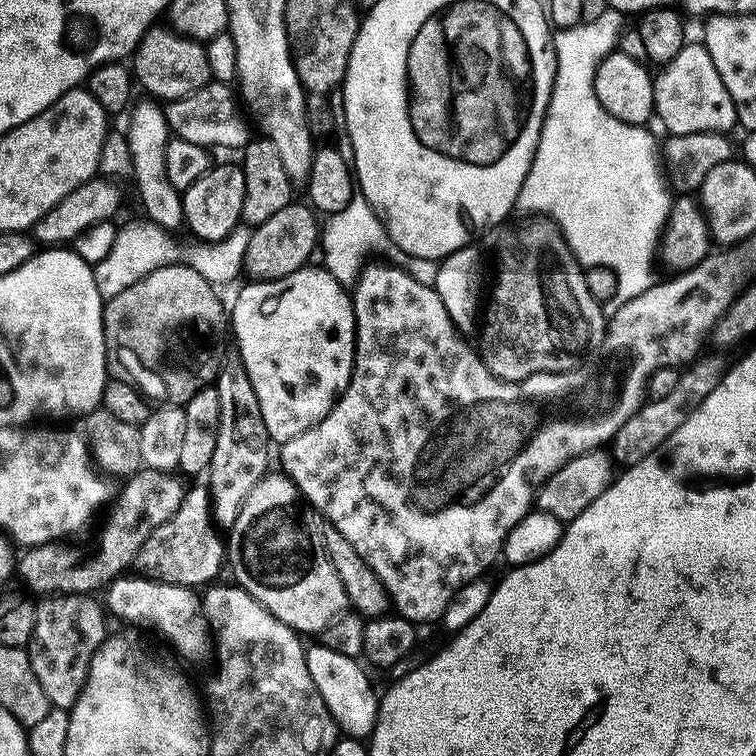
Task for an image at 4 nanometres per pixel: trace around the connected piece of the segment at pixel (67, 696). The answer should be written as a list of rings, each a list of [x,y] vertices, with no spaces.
[[[65,592],[45,595],[37,603],[34,634],[31,642],[26,645],[26,651],[30,658],[30,666],[34,666],[34,674],[38,677],[38,682],[42,685],[42,691],[46,693],[51,707],[70,710],[75,706],[76,700],[80,697],[80,691],[84,689],[84,683],[90,670],[90,662],[96,651],[104,645],[106,639],[104,616],[106,617],[106,612],[101,601],[99,604],[96,599],[97,597],[92,594]]]

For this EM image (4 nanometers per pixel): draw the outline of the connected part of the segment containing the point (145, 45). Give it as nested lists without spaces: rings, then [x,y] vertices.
[[[166,26],[149,28],[131,57],[130,68],[134,73],[135,83],[139,87],[141,84],[149,92],[145,92],[149,97],[160,102],[184,99],[202,90],[212,80],[212,71],[210,62],[206,58],[204,44],[199,40],[179,36]]]

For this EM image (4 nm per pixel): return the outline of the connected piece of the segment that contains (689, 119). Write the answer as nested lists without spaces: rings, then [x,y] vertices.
[[[685,43],[683,50],[655,73],[652,93],[654,116],[664,123],[665,133],[674,136],[699,132],[728,134],[732,127],[737,127],[734,102],[703,43]]]

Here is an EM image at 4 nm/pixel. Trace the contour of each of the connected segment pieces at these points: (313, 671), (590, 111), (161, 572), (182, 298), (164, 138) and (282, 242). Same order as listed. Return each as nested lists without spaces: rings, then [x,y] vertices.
[[[323,644],[309,645],[305,649],[307,673],[314,680],[315,688],[322,694],[327,709],[336,722],[337,729],[349,739],[369,739],[379,719],[379,697],[375,696],[369,678],[360,668],[355,657],[339,654]]]
[[[607,10],[594,21],[583,21],[578,26],[562,28],[555,33],[556,77],[552,97],[548,103],[548,112],[544,115],[536,156],[516,199],[520,210],[544,215],[560,227],[570,250],[585,269],[609,268],[616,276],[616,296],[621,301],[632,300],[652,287],[654,251],[670,207],[665,177],[662,172],[660,177],[656,169],[658,144],[652,141],[651,134],[647,132],[649,129],[614,118],[601,106],[594,94],[596,67],[611,52],[617,51],[626,28],[624,20],[621,13]]]
[[[189,487],[176,514],[146,538],[136,555],[135,567],[141,568],[145,577],[161,584],[207,585],[212,582],[207,580],[215,578],[219,564],[223,565],[226,560],[225,543],[216,538],[213,528],[207,487]]]
[[[186,262],[167,264],[155,268],[150,274],[143,276],[134,286],[126,286],[122,294],[107,297],[104,305],[104,343],[111,359],[125,368],[127,379],[140,389],[150,386],[150,376],[142,376],[142,366],[150,368],[158,354],[160,330],[168,324],[168,320],[182,320],[188,316],[196,316],[202,310],[204,318],[216,320],[216,330],[222,334],[222,347],[230,344],[230,316],[226,304],[216,297],[217,289],[198,270],[194,270]]]
[[[144,98],[136,108],[136,140],[134,136],[134,151],[132,153],[131,175],[136,176],[136,188],[140,191],[140,204],[149,221],[162,228],[176,230],[184,224],[184,202],[181,189],[170,186],[166,178],[166,146],[170,139],[165,109],[159,103]]]
[[[293,202],[282,206],[282,210],[274,214],[274,218],[266,218],[266,222],[251,229],[242,269],[245,277],[248,275],[253,281],[286,278],[311,261],[318,244],[318,216],[307,203],[304,204]]]

